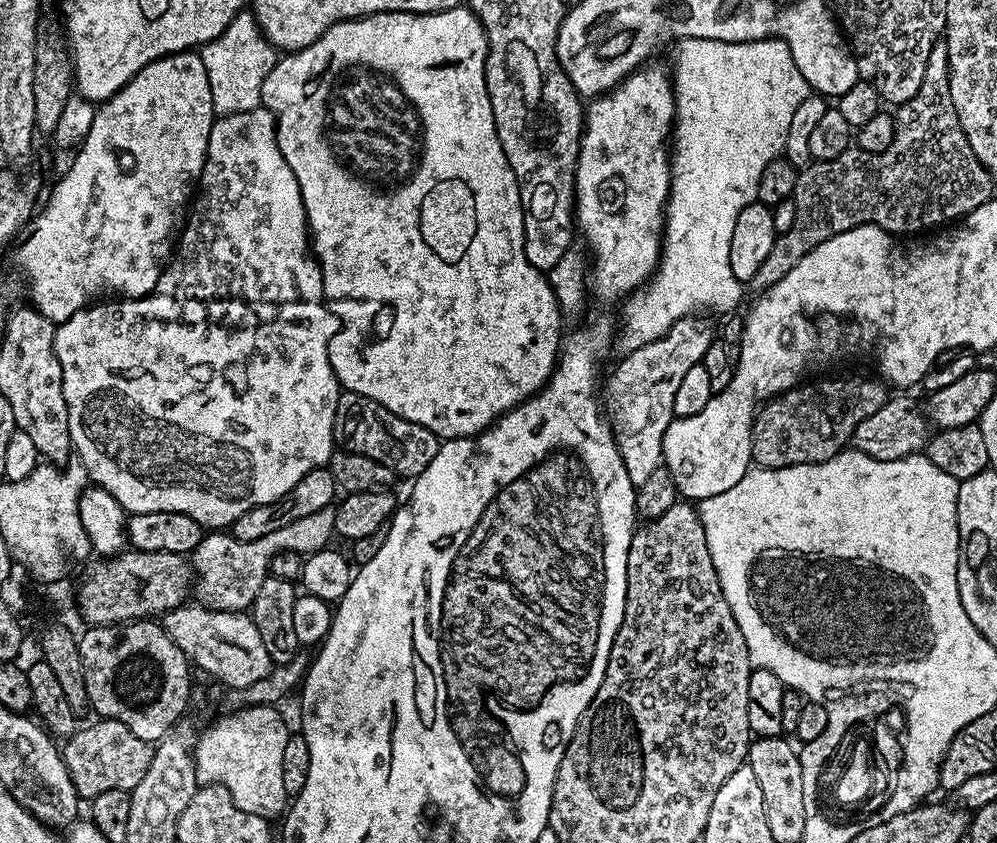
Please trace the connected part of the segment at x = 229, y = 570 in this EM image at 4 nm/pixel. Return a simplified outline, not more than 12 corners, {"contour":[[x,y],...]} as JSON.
{"contour":[[332,508],[254,542],[212,530],[190,553],[197,605],[251,609],[271,560],[333,543]]}

